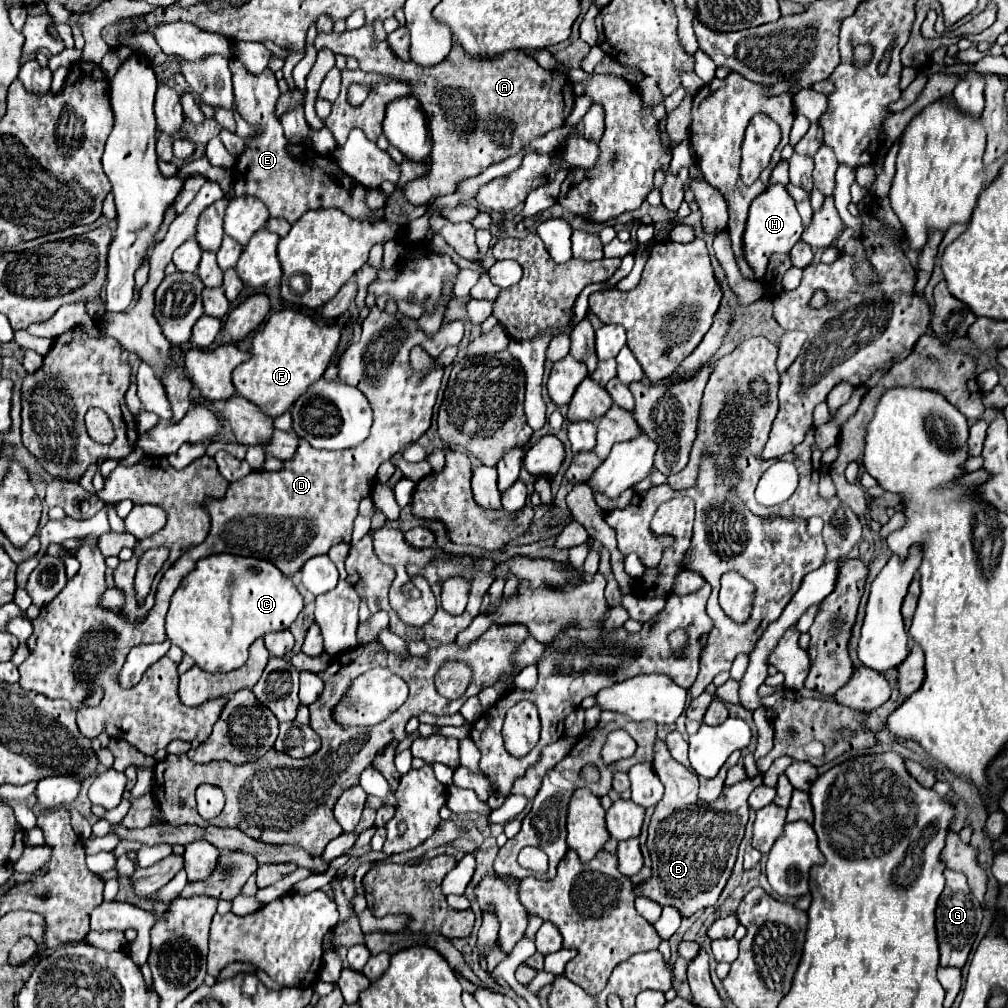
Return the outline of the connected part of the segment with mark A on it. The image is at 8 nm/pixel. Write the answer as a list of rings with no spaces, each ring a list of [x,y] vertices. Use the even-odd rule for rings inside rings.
[[[363,26],[359,30],[345,30],[343,34],[337,34],[335,30],[329,34],[317,32],[315,48],[317,50],[329,48],[333,54],[353,56],[359,60],[359,68],[365,72],[379,72],[383,76],[399,78],[399,80],[405,80],[411,84],[413,96],[421,102],[421,108],[427,116],[427,124],[429,124],[429,132],[431,132],[431,140],[433,140],[433,150],[431,150],[433,164],[431,164],[429,176],[411,180],[403,188],[405,200],[413,206],[423,206],[433,196],[453,194],[453,190],[457,188],[457,184],[461,180],[479,176],[487,166],[503,162],[505,158],[519,152],[531,140],[545,136],[553,128],[563,126],[567,114],[571,112],[573,102],[575,102],[573,88],[563,72],[543,70],[533,58],[529,58],[523,52],[505,52],[505,56],[479,58],[479,56],[467,56],[467,52],[463,52],[463,46],[453,42],[447,60],[443,60],[437,66],[423,68],[415,62],[401,64],[401,60],[389,48],[387,40],[375,44],[373,26]]]

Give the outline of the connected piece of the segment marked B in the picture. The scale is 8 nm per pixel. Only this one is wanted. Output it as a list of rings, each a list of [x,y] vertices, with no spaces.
[[[661,740],[655,744],[653,768],[665,786],[665,794],[655,806],[647,830],[651,876],[635,886],[635,894],[651,898],[661,906],[671,906],[679,910],[681,918],[689,918],[701,908],[715,906],[725,888],[749,818],[747,798],[757,786],[761,786],[761,776],[727,786],[715,802],[701,802],[697,796],[698,776],[675,762]]]

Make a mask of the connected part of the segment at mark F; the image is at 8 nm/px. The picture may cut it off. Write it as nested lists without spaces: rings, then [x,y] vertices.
[[[281,310],[269,316],[265,326],[253,336],[253,348],[251,358],[243,364],[239,364],[233,372],[233,384],[239,396],[253,402],[263,414],[277,418],[283,412],[289,410],[289,406],[307,390],[307,386],[315,380],[319,380],[331,360],[331,356],[337,350],[341,330],[339,326],[317,326],[307,314],[299,314],[293,310]]]

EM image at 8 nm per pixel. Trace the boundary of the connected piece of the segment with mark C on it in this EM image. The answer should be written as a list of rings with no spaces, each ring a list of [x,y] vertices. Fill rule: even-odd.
[[[213,554],[197,562],[197,568],[189,572],[169,602],[165,618],[167,640],[189,654],[195,664],[205,672],[231,672],[247,662],[249,646],[267,632],[287,630],[289,624],[303,610],[303,598],[289,578],[285,578],[275,564],[259,558],[243,558],[233,554]]]

